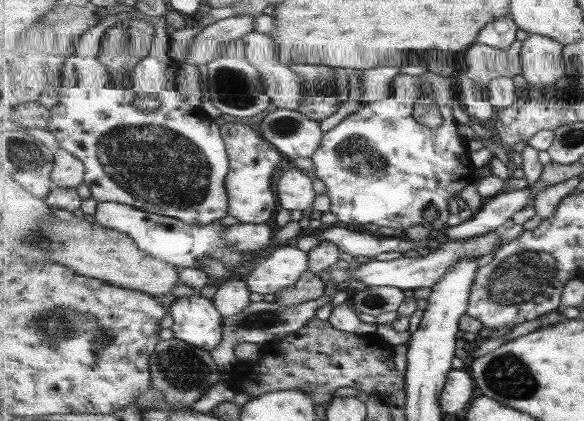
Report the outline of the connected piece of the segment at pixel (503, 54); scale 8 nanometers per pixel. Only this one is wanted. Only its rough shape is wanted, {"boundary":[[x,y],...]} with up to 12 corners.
{"boundary":[[520,33],[508,49],[476,42],[466,50],[468,77],[489,87],[523,75]]}

